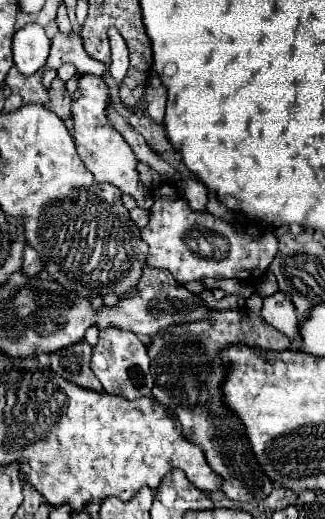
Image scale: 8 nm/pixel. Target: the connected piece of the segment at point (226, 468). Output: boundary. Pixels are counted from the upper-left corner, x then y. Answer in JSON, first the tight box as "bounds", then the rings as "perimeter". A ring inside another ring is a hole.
{"bounds":[148,309,290,503],"perimeter":[[[248,309],[212,311],[212,315],[208,315],[204,321],[168,327],[168,331],[154,335],[152,343],[148,345],[148,355],[152,359],[150,371],[154,377],[152,395],[172,409],[182,425],[184,435],[204,449],[210,467],[224,479],[224,495],[228,499],[246,503],[270,495],[272,481],[264,475],[264,471],[260,471],[240,421],[228,409],[224,409],[220,401],[220,383],[226,373],[226,361],[218,357],[218,351],[230,345],[250,345],[262,349],[280,347],[280,351],[284,351],[290,347],[290,339],[280,335],[280,331],[270,327],[270,323]]]}

